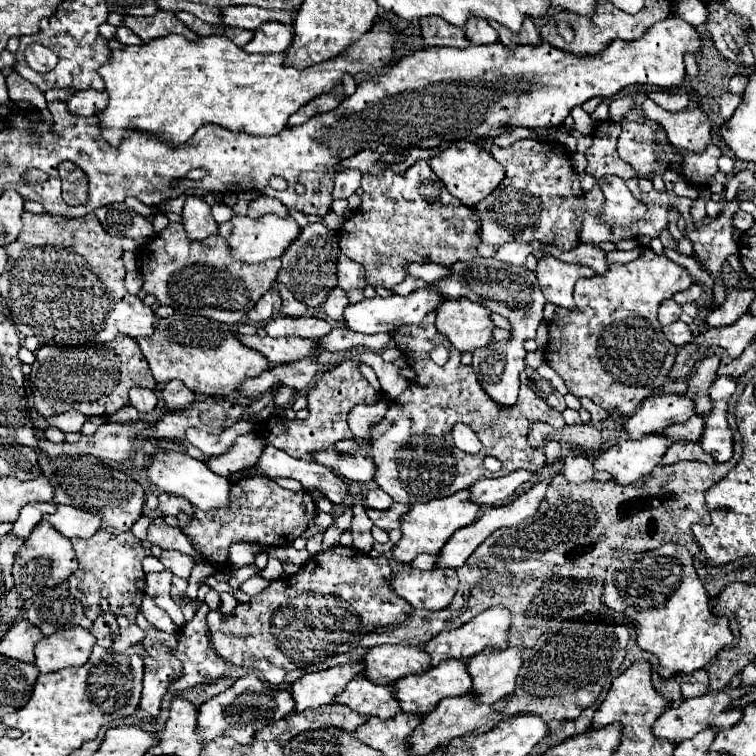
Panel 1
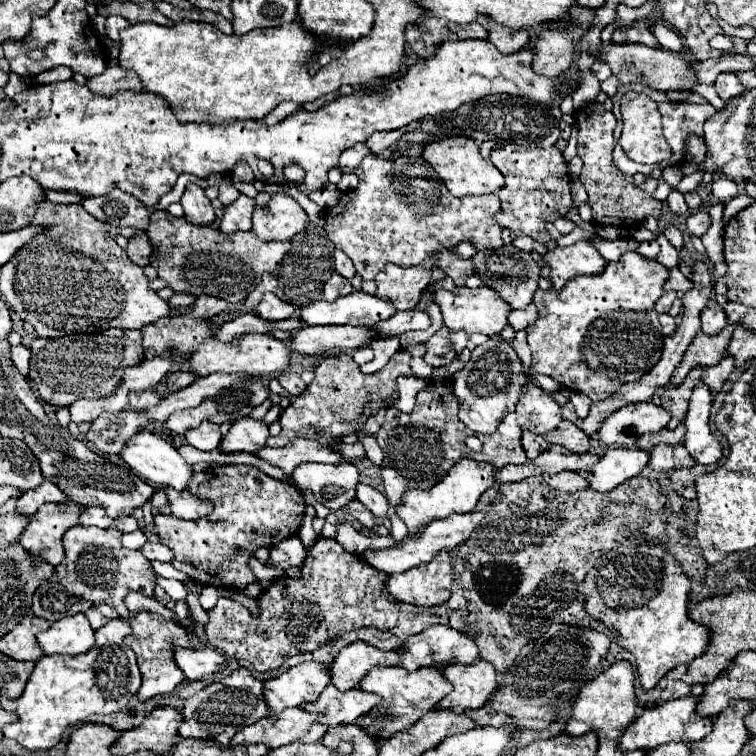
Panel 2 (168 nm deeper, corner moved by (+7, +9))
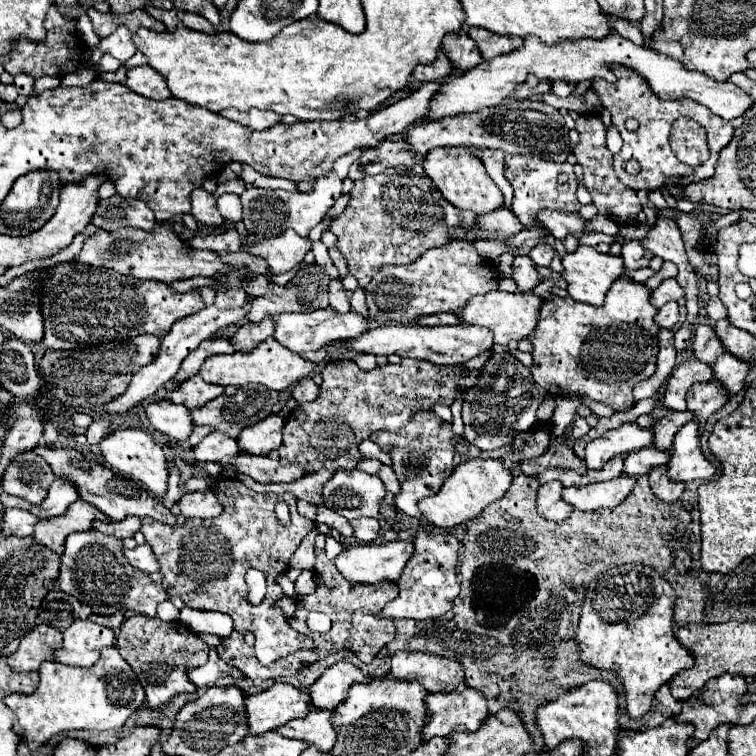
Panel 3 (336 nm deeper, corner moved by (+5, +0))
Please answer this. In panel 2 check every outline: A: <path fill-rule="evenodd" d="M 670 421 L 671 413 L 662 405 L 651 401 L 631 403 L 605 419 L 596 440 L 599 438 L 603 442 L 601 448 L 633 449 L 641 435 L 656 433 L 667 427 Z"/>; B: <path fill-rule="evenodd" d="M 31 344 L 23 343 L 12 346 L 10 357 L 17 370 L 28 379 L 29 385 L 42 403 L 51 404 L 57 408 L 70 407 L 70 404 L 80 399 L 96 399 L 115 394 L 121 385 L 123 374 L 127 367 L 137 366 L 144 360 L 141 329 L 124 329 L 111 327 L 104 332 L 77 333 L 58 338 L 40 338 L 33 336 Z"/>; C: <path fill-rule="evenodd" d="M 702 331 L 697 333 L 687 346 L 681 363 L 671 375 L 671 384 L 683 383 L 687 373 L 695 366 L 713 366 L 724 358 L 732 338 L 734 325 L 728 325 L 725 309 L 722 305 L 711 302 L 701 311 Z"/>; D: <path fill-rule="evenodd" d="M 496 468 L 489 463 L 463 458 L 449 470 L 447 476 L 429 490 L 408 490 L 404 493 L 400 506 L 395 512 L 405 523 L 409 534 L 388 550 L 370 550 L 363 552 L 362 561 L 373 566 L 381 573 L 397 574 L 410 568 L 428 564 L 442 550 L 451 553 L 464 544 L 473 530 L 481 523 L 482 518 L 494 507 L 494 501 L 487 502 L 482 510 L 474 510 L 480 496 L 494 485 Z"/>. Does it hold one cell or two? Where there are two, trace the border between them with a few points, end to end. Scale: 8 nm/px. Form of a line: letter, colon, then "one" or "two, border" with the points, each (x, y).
A: one
B: two, border (28, 345), (30, 356), (27, 377)
C: two, border (728, 325), (719, 333), (709, 335), (701, 331)
D: two, border (473, 510), (453, 513), (442, 519), (433, 520), (417, 536), (408, 535)

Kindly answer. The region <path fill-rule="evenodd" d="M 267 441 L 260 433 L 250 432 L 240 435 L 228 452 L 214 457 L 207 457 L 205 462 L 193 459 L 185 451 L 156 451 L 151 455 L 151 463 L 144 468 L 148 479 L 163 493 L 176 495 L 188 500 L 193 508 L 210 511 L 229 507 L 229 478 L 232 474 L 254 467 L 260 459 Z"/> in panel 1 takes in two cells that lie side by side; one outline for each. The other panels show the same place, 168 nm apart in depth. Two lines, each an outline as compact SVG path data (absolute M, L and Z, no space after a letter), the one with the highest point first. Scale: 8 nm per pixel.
M255 431L240 435L235 439L228 452L214 457L207 457L205 463L216 475L230 478L236 472L254 467L260 459L266 444L266 439Z
M156 451L151 455L151 463L144 468L148 479L163 493L176 495L188 500L193 508L210 511L216 508L229 507L229 478L216 475L208 468L208 464L193 459L185 451Z

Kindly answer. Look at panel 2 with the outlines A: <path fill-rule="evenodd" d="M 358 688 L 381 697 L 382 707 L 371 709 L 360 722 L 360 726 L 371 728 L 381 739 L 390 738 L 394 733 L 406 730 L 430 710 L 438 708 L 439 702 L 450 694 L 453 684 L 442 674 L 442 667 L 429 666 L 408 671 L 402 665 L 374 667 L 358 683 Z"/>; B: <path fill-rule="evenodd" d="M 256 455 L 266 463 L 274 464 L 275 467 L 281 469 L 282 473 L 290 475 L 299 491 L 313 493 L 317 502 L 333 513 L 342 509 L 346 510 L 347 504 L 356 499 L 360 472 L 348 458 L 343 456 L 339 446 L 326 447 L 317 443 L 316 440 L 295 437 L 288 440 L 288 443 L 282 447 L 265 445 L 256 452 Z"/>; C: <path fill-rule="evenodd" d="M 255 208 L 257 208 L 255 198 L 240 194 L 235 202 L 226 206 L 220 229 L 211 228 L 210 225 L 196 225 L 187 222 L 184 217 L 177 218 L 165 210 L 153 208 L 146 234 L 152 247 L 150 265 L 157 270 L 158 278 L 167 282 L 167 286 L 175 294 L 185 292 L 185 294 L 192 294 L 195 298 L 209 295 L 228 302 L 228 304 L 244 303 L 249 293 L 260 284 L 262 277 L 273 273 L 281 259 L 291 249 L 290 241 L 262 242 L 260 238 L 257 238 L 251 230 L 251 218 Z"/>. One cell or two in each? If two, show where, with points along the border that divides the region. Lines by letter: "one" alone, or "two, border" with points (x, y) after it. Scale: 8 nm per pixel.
A: one
B: two, border (349, 460), (341, 463), (305, 461), (299, 464), (290, 475)
C: two, border (220, 229), (225, 232), (251, 231)

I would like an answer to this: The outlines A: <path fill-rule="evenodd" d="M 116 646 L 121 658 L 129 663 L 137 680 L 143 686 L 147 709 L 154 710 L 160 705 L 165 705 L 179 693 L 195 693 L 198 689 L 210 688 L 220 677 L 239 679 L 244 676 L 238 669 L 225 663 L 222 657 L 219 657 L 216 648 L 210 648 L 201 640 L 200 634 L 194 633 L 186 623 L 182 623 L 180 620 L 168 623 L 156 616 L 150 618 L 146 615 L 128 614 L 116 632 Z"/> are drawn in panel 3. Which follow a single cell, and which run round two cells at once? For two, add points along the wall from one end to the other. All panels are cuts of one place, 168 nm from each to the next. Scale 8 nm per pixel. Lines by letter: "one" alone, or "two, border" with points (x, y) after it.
A: two, border (210, 648), (206, 660), (202, 664), (194, 666), (186, 673), (188, 678), (199, 688)

